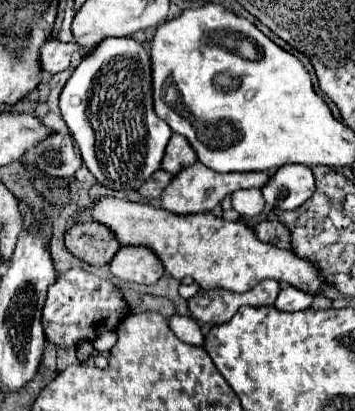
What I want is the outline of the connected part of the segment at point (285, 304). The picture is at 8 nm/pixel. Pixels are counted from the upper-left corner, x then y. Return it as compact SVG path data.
M285 286L275 300L275 308L281 312L297 312L297 310L309 308L311 302L313 302L313 296L309 296L305 292L301 294L301 290L297 290L293 286Z

